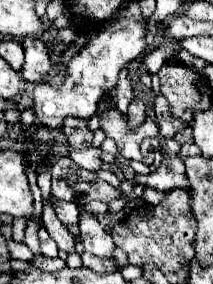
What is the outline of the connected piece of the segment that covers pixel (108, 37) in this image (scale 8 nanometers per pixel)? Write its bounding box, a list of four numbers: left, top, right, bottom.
[34,17,148,129]

